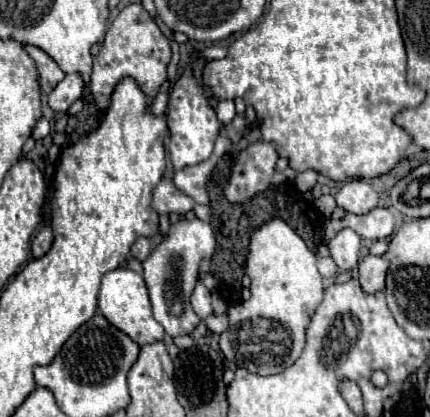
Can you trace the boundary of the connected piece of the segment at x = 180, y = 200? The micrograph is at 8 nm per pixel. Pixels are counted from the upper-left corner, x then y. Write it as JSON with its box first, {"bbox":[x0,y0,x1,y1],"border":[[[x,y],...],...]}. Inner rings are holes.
{"bbox":[151,179,195,215],"border":[[[161,179],[157,183],[157,187],[153,189],[153,199],[151,199],[151,207],[159,213],[159,215],[185,215],[187,211],[191,211],[195,205],[195,201],[183,193],[177,191],[177,187],[173,185],[171,179]]]}

